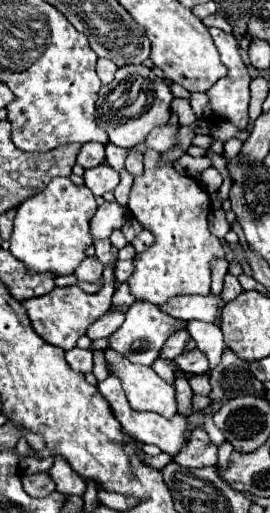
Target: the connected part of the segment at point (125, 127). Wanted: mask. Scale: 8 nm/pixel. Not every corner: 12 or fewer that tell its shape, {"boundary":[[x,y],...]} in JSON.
{"boundary":[[129,64],[99,90],[95,118],[133,148],[169,122],[169,84]]}

